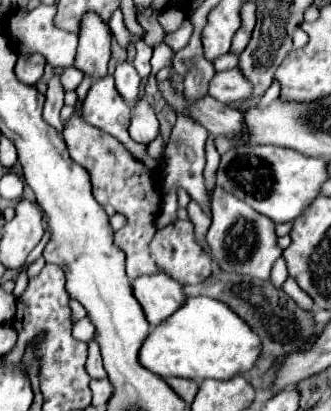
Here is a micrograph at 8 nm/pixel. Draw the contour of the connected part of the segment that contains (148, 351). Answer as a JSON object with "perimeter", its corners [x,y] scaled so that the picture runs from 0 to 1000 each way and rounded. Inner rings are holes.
{"perimeter":[[[595,720],[559,725],[559,740],[547,740],[523,769],[450,803],[420,856],[420,876],[432,895],[450,895],[492,925],[541,915],[607,929],[619,920],[686,925],[710,910],[752,905],[782,856],[782,818],[692,745],[625,720]]]}

